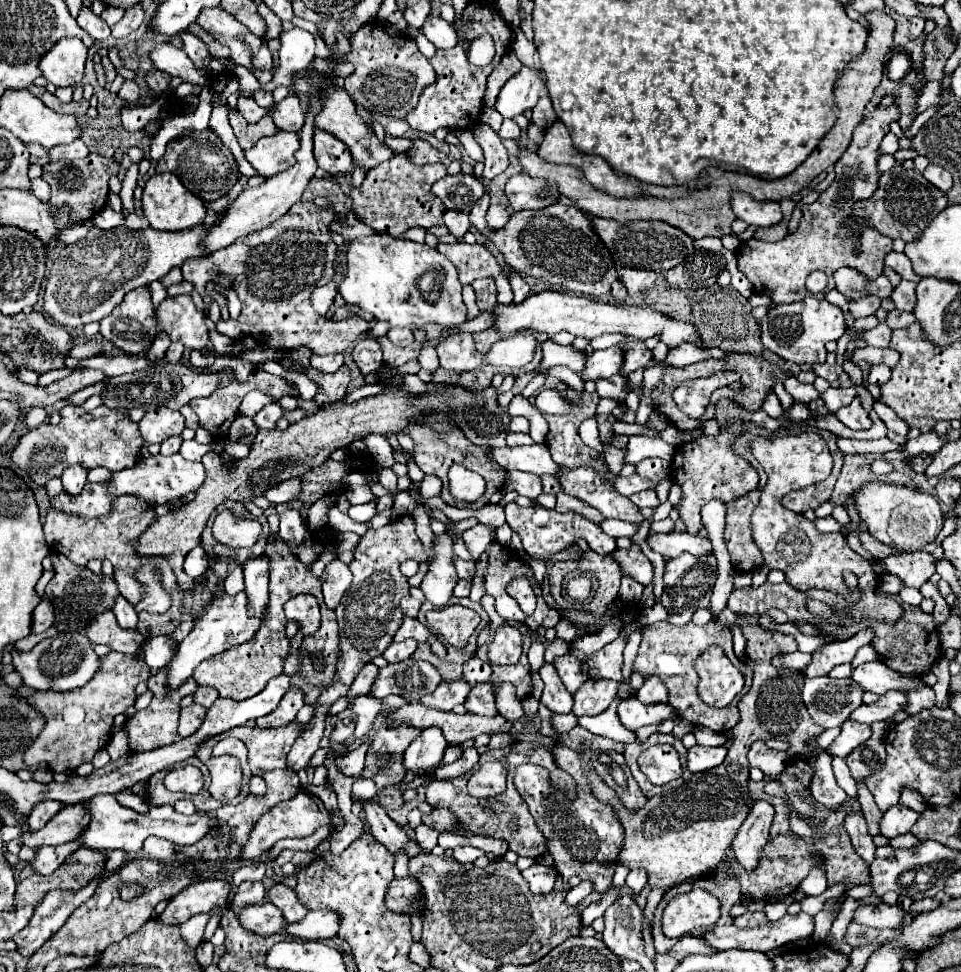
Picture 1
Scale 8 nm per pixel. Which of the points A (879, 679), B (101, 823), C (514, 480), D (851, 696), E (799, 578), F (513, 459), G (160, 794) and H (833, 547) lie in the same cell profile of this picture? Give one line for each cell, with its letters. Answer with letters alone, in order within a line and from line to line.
A
B
C
D
E H
F
G

